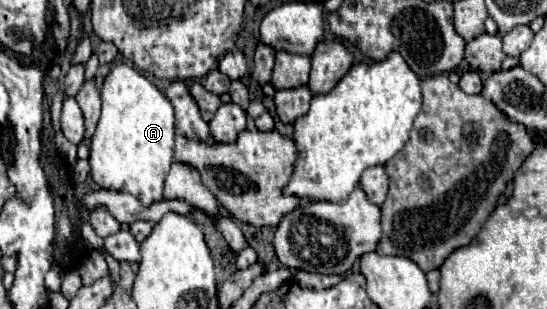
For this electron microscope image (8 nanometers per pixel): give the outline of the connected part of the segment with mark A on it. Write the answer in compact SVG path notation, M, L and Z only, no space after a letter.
M114 62L102 86L102 114L90 146L90 176L104 188L128 192L146 208L164 200L162 186L174 152L174 108L134 66Z

